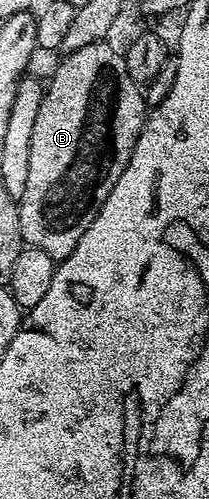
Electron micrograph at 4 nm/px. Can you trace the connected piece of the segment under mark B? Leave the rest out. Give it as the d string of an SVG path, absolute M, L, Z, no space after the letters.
M107 39L97 43L89 43L89 47L81 47L62 58L64 61L56 67L51 82L49 80L46 82L43 98L41 99L41 111L37 111L37 123L33 126L33 144L29 147L29 179L25 182L25 195L18 198L17 201L20 215L20 231L23 236L24 246L45 251L45 255L49 255L57 263L64 261L75 250L81 235L85 235L85 231L89 231L89 223L93 223L93 219L97 219L105 199L109 199L109 195L113 191L113 183L117 183L117 179L121 179L121 171L125 171L125 167L133 155L133 147L141 135L143 122L147 120L149 112L144 90L129 75L126 56L120 50L118 53L110 45L111 43Z

